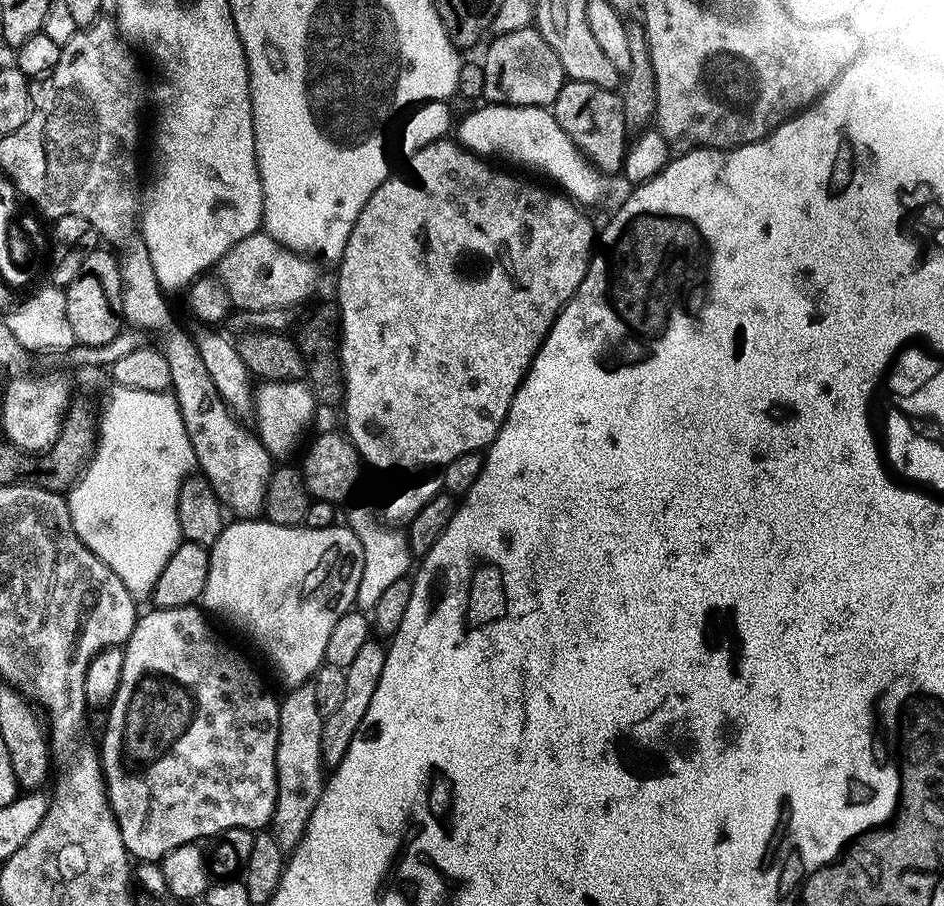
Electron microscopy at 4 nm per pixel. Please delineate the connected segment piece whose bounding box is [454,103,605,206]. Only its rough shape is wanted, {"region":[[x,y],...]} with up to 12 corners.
{"region":[[485,103],[455,139],[549,176],[581,206],[605,177],[548,108]]}

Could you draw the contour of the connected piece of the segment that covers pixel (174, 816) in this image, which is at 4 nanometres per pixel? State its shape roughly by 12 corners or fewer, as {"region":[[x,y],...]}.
{"region":[[199,607],[123,645],[129,857],[267,829],[280,700]]}

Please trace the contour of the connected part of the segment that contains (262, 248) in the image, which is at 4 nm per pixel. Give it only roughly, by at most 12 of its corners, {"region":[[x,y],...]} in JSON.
{"region":[[251,232],[220,259],[218,279],[246,311],[296,308],[317,261]]}

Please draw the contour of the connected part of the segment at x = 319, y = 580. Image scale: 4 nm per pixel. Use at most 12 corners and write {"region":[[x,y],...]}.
{"region":[[225,523],[203,607],[288,686],[364,569],[351,527]]}

